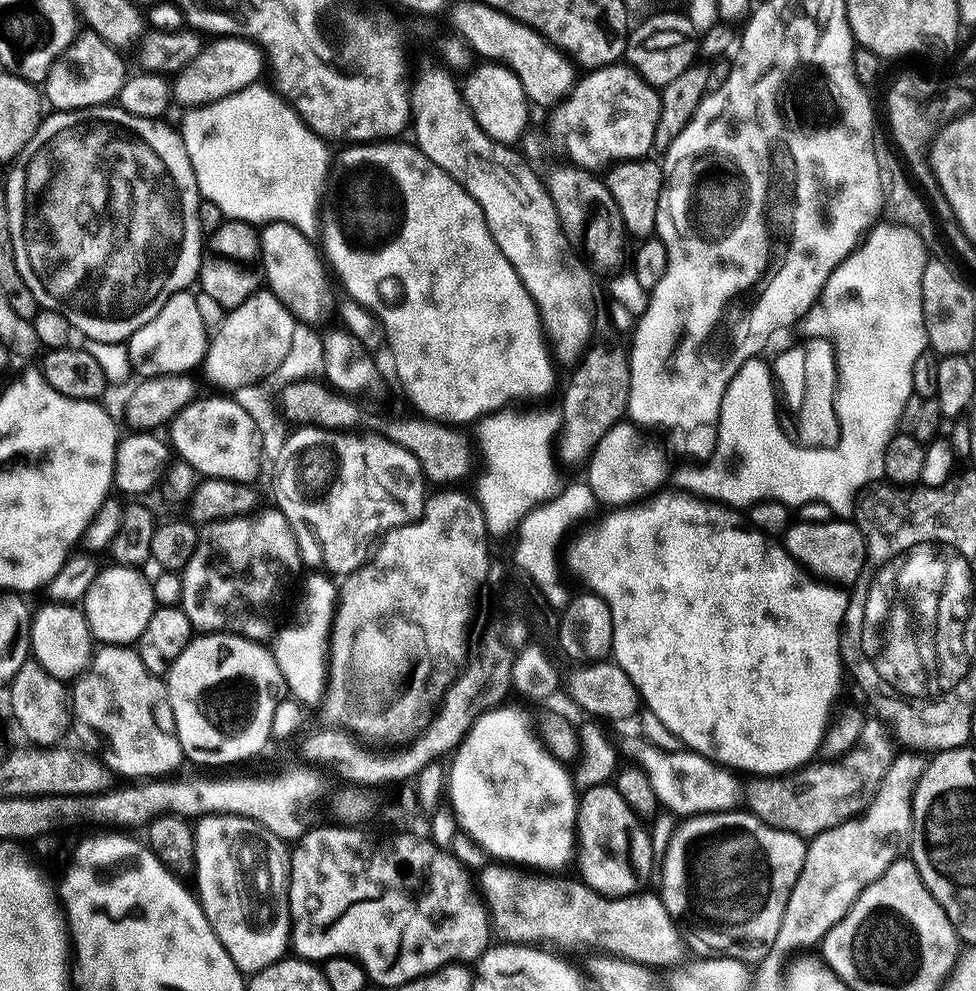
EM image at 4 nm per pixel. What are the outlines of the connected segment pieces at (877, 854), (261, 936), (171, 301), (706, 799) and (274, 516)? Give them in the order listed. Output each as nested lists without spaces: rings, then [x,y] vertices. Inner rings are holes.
[[[910,752],[895,755],[886,774],[883,775],[882,782],[879,783],[875,794],[872,795],[870,803],[867,804],[863,812],[813,837],[807,843],[806,861],[803,862],[802,872],[798,876],[794,890],[791,891],[790,898],[787,899],[779,932],[767,951],[769,954],[764,966],[768,971],[778,971],[777,973],[779,973],[793,955],[792,951],[814,943],[817,945],[823,941],[825,934],[848,912],[850,905],[853,904],[865,886],[880,877],[885,872],[886,866],[892,864],[899,857],[901,853],[899,850],[903,844],[905,847],[911,833],[912,787],[921,776],[924,766],[925,761],[921,755]]]
[[[223,814],[201,816],[195,821],[194,831],[196,834],[196,870],[194,873],[194,881],[196,880],[196,888],[200,891],[200,894],[198,893],[200,909],[206,914],[206,918],[218,938],[218,942],[222,942],[226,954],[230,956],[236,969],[238,969],[241,974],[251,974],[260,972],[266,966],[285,959],[290,952],[290,937],[292,935],[292,915],[288,912],[289,845],[284,845],[283,842],[280,841],[281,837],[277,835],[277,833],[266,830],[258,822],[248,820],[244,816],[226,816]]]
[[[185,290],[166,298],[166,304],[150,322],[138,330],[126,342],[131,371],[137,377],[178,376],[191,373],[191,368],[201,363],[210,339],[209,329],[204,329],[204,312],[196,301],[197,293]]]
[[[640,736],[628,741],[626,748],[633,752],[631,761],[647,776],[657,803],[661,807],[666,806],[677,816],[687,818],[712,812],[727,812],[737,807],[740,800],[738,778],[729,769],[717,766],[700,753],[685,748],[676,752],[666,751]]]
[[[275,506],[262,508],[243,515],[207,521],[199,529],[193,552],[184,561],[180,572],[182,598],[179,603],[197,633],[230,632],[233,636],[245,636],[247,640],[257,642],[268,642],[276,636],[280,607],[288,596],[292,579],[302,569],[302,561],[288,519]]]

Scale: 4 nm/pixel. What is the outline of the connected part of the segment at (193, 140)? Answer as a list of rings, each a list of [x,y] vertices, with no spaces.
[[[257,82],[238,90],[234,94],[226,94],[226,98],[218,98],[209,104],[200,104],[197,108],[189,108],[183,114],[184,121],[178,124],[180,136],[184,139],[186,154],[190,154],[190,166],[194,166],[194,178],[198,182],[198,190],[205,201],[208,200],[229,220],[244,220],[253,226],[263,226],[274,222],[294,224],[298,230],[312,234],[318,228],[318,209],[322,204],[320,187],[324,179],[330,176],[330,156],[328,160],[329,145],[320,136],[312,131],[304,120],[296,113],[296,109],[289,106],[284,98],[278,95],[271,87],[263,88],[263,83]]]

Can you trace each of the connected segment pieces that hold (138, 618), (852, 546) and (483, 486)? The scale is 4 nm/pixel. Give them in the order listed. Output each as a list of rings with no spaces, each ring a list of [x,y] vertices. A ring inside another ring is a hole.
[[[113,563],[112,568],[101,567],[82,601],[82,611],[93,641],[101,645],[127,645],[137,643],[150,622],[150,614],[158,607],[151,579],[140,573],[139,567]]]
[[[828,519],[832,520],[826,521],[825,524],[789,523],[788,530],[782,537],[782,543],[792,559],[805,573],[824,582],[829,580],[827,583],[832,586],[852,584],[859,578],[860,571],[864,568],[864,560],[866,561],[865,533],[847,519]]]
[[[495,410],[475,421],[476,444],[480,447],[480,456],[484,459],[484,473],[476,480],[474,503],[480,509],[484,526],[489,537],[511,537],[519,529],[520,520],[526,518],[537,504],[545,504],[558,491],[556,484],[556,466],[552,462],[552,436],[548,433],[548,424],[536,412],[508,412]]]

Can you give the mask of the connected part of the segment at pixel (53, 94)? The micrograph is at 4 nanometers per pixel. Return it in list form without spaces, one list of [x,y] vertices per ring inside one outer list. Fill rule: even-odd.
[[[81,31],[72,44],[65,49],[62,56],[50,66],[48,77],[42,85],[42,96],[49,105],[61,108],[64,112],[72,112],[75,108],[96,108],[108,99],[113,99],[124,85],[126,71],[120,56],[113,45],[108,44],[97,32]]]

